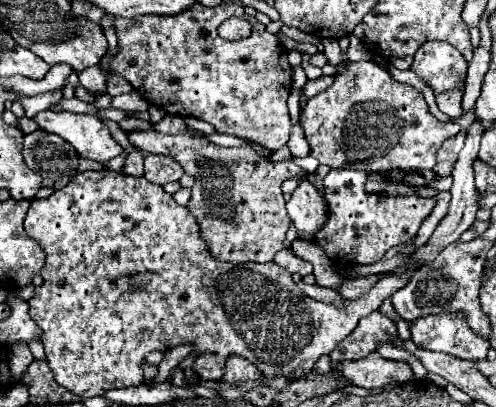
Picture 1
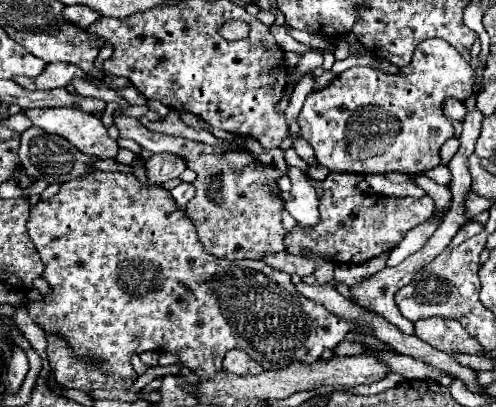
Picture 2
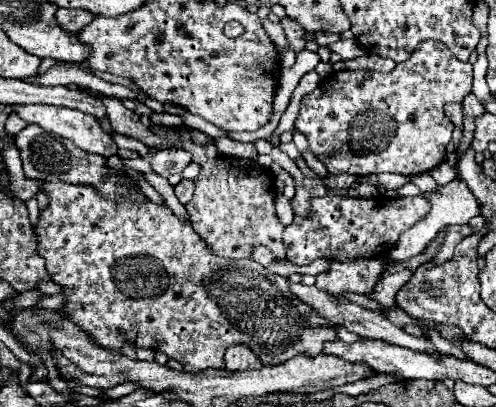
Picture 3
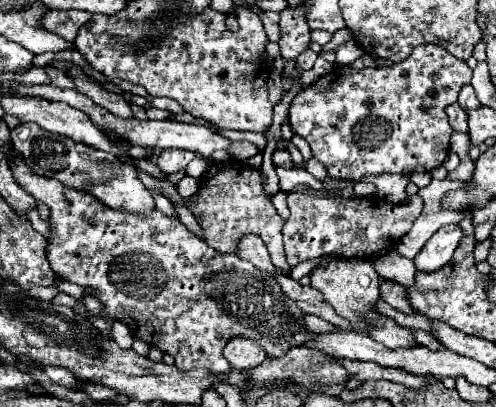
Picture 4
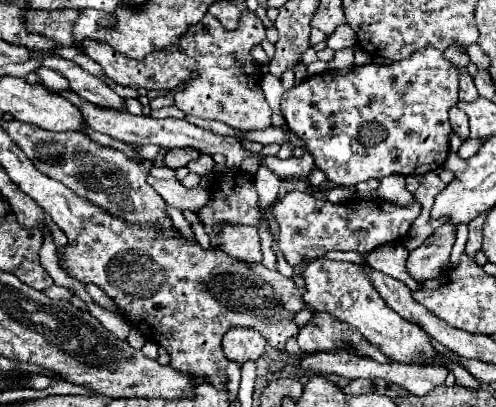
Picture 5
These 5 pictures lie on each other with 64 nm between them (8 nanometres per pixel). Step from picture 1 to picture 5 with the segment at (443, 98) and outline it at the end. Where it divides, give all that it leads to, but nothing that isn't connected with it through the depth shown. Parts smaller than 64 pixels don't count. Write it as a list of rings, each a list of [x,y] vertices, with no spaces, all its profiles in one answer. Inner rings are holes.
[[[452,106],[450,108],[450,124],[452,124],[452,130],[462,138],[466,140],[470,136],[470,128],[468,128],[468,116],[464,112],[460,112],[460,108]]]

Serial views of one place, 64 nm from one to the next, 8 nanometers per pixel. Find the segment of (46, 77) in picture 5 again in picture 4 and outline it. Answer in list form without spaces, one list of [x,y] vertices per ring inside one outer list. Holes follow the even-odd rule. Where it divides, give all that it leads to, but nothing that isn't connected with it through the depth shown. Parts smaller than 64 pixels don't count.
[[[47,66],[45,68],[46,74],[50,79],[50,84],[59,88],[75,88],[74,82],[69,78],[64,71],[56,69],[52,66]]]

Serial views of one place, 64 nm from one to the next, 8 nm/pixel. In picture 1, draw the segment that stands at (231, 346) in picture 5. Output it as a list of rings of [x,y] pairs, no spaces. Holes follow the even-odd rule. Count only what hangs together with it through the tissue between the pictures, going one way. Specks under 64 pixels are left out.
[[[238,354],[228,356],[224,376],[222,376],[224,382],[236,384],[240,380],[260,380],[260,378],[262,378],[262,372],[252,362],[248,362],[244,356],[238,356]]]

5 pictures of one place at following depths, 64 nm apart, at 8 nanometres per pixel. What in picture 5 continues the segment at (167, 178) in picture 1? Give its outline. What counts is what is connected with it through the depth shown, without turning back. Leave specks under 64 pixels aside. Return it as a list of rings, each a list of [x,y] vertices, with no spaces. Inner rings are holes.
[[[176,148],[176,150],[168,150],[164,156],[164,164],[168,168],[180,168],[186,166],[190,160],[196,160],[200,154],[200,150],[196,148]]]

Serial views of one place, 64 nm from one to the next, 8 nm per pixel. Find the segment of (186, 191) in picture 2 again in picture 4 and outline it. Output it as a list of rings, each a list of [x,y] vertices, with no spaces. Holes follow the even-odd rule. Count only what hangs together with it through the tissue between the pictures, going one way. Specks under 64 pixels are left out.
[[[184,176],[184,178],[178,182],[178,190],[180,190],[184,196],[190,196],[192,192],[196,192],[196,188],[200,188],[200,178]]]

